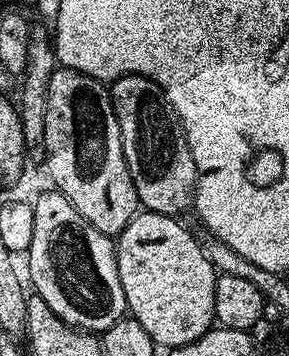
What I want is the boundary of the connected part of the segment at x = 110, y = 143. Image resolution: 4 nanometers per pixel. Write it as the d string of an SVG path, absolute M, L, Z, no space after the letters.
M60 66L49 77L42 144L54 190L63 194L93 229L112 237L123 232L141 204L125 161L110 90L98 79Z

